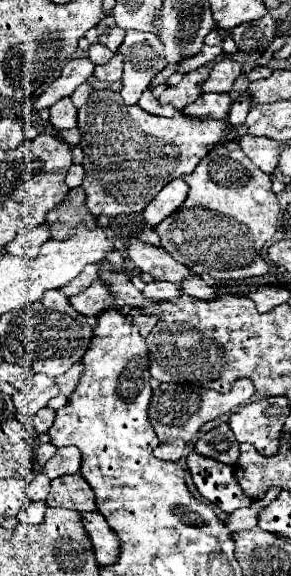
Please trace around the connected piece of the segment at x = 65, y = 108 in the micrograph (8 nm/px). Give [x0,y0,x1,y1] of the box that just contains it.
[49,97,77,129]

